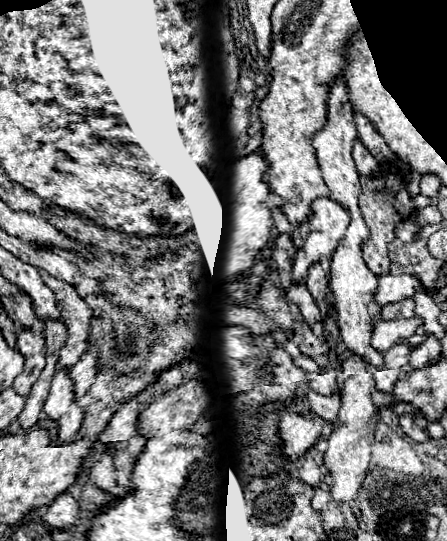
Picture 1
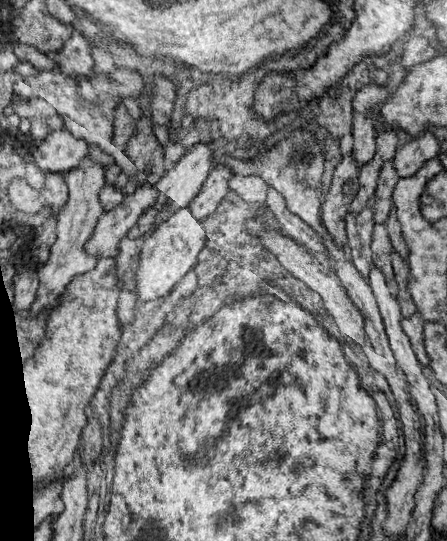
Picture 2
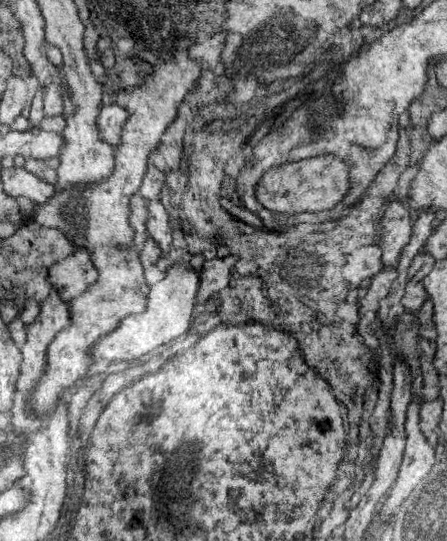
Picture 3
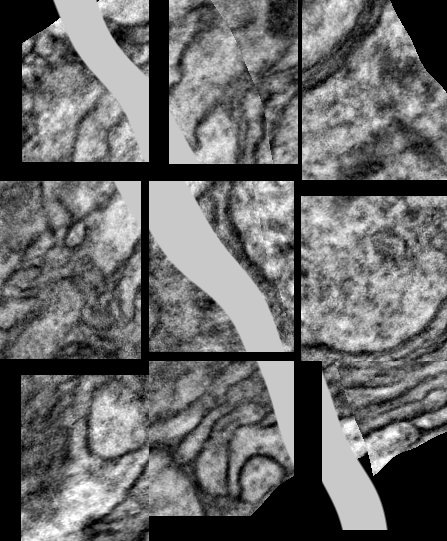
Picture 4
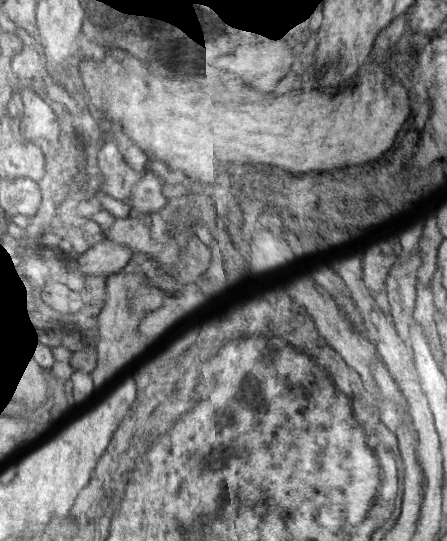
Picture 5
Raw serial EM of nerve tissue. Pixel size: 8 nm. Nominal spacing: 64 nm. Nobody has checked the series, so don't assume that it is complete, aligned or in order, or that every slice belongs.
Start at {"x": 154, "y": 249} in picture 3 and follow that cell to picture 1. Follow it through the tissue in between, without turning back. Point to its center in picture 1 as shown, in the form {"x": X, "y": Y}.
{"x": 281, "y": 258}

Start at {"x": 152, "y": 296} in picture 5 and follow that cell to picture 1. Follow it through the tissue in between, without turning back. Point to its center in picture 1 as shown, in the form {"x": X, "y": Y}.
{"x": 318, "y": 280}

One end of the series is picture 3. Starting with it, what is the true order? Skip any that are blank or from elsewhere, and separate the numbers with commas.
3, 4, 1, 2, 5

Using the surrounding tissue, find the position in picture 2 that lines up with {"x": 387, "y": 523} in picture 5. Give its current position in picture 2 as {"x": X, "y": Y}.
{"x": 395, "y": 462}

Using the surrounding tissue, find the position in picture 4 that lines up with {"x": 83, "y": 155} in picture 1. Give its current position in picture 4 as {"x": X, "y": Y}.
{"x": 358, "y": 293}

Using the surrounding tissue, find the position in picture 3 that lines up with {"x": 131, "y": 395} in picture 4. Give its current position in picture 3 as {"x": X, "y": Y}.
{"x": 286, "y": 209}

